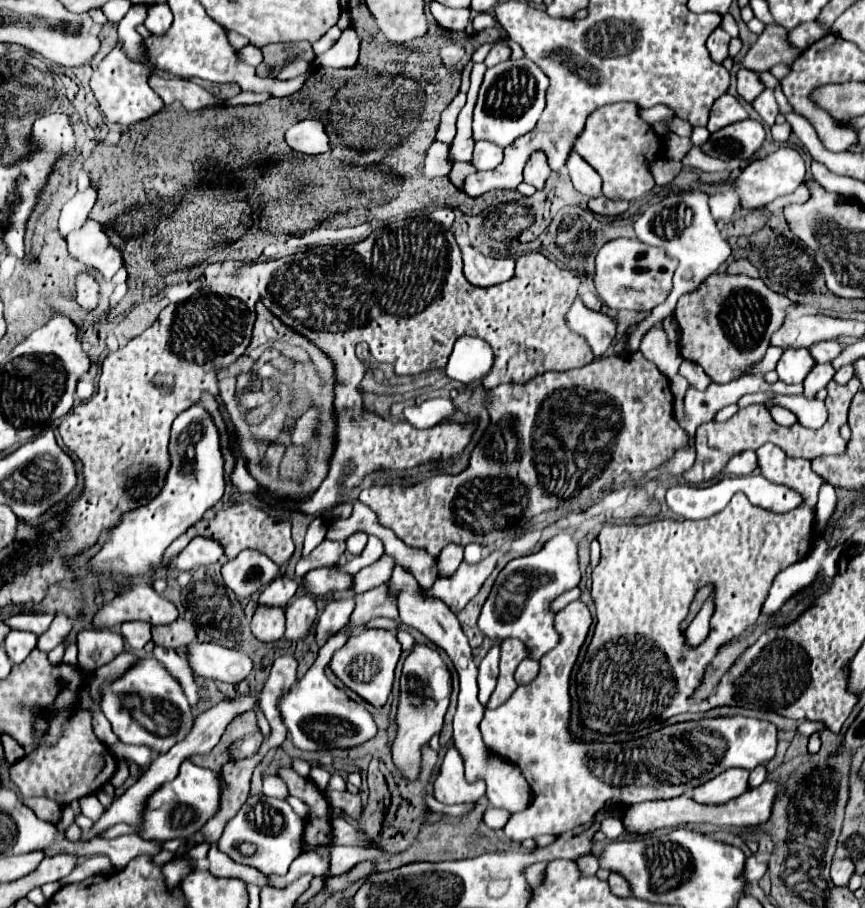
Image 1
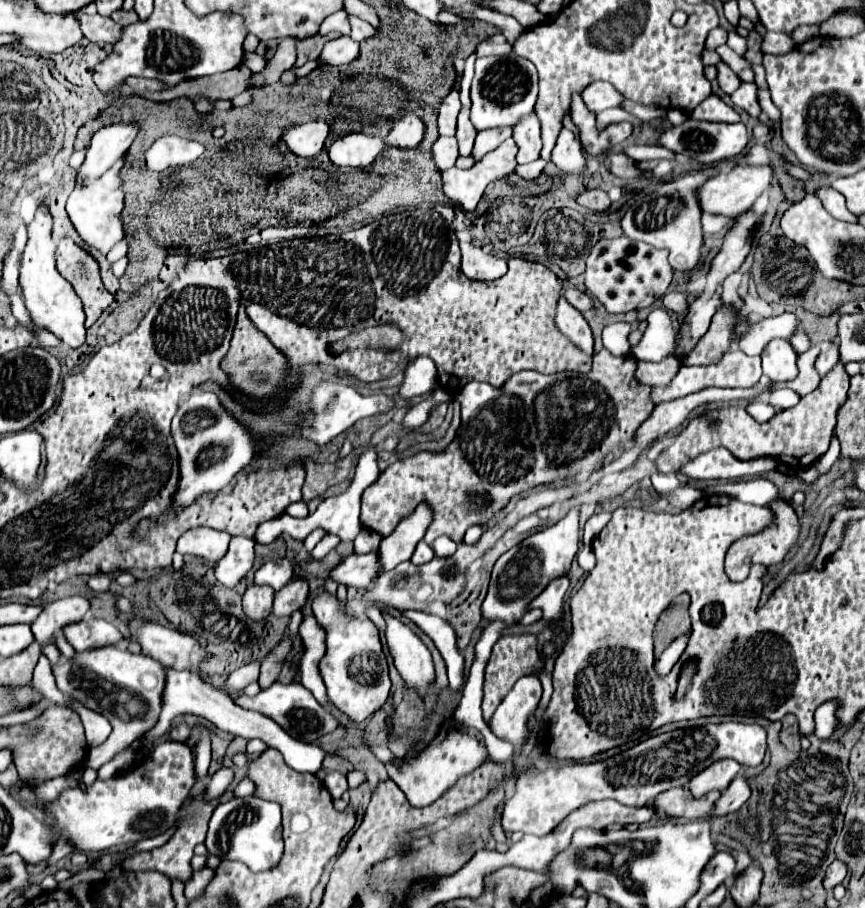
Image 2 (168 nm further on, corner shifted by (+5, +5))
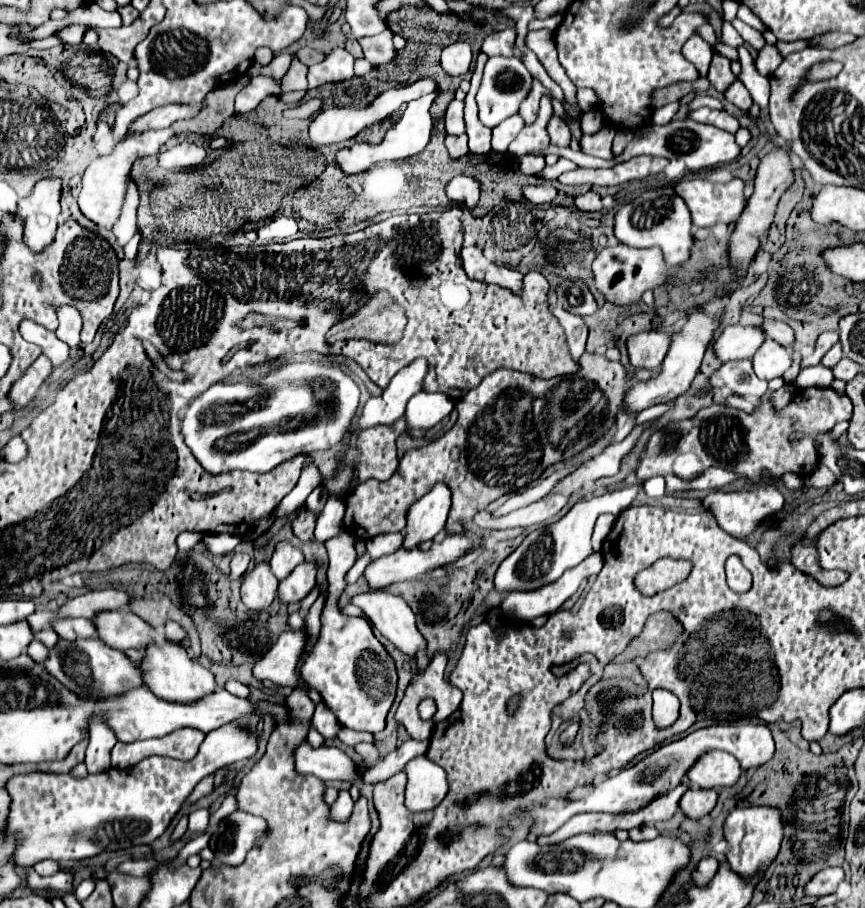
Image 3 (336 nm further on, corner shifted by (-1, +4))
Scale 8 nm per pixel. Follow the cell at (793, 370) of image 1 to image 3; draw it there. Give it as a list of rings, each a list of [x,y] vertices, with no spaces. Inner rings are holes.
[[[766,340],[756,352],[756,356],[752,358],[752,364],[754,364],[756,374],[762,380],[772,380],[772,378],[784,376],[784,372],[792,364],[792,356],[782,344],[774,340]]]

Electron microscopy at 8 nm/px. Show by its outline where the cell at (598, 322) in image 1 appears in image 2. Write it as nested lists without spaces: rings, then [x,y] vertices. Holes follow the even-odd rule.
[[[564,297],[558,299],[558,313],[556,313],[556,325],[558,329],[578,347],[582,349],[586,355],[592,355],[592,331],[590,325],[586,323],[586,319],[582,317],[582,313],[578,309],[574,309]]]

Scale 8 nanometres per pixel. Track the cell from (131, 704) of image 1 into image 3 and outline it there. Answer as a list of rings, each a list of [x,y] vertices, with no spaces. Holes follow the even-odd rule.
[[[98,638],[76,640],[76,642],[60,640],[58,646],[50,650],[50,656],[46,660],[46,670],[68,690],[72,690],[76,696],[84,700],[116,698],[122,696],[122,692],[146,686],[142,680],[144,676],[140,672],[140,666],[132,662],[122,650],[114,650]]]

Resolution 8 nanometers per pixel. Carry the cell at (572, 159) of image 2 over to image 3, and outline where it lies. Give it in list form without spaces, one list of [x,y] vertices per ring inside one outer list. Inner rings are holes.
[[[554,116],[552,122],[548,122],[548,132],[550,132],[550,140],[552,140],[554,146],[558,146],[558,148],[568,148],[570,146],[572,134],[570,134],[568,124],[562,118]]]

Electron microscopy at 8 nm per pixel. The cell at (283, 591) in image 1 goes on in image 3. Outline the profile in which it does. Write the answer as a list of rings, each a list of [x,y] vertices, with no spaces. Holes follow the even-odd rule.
[[[278,542],[270,560],[270,568],[278,580],[284,580],[302,562],[304,562],[304,554],[296,546],[292,546],[290,542]]]

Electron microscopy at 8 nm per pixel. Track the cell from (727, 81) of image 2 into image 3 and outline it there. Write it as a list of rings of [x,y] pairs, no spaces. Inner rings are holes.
[[[714,54],[712,64],[710,64],[708,78],[710,78],[710,84],[712,84],[720,94],[724,94],[724,92],[728,90],[728,86],[730,86],[732,82],[736,82],[736,76],[734,76],[732,70],[730,70],[730,60],[728,60],[726,56]]]

